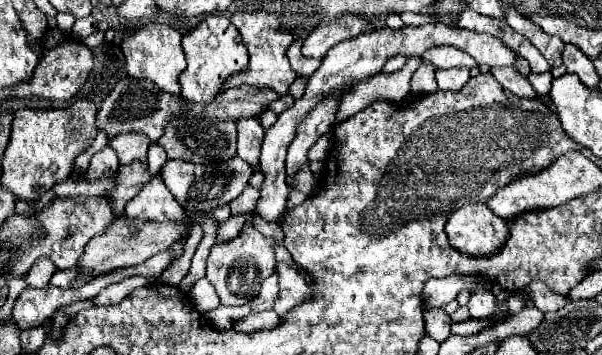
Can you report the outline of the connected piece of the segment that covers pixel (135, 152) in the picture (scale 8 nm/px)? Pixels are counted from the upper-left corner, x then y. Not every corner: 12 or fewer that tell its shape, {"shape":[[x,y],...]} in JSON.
{"shape":[[141,134],[109,142],[121,164],[145,160],[151,140]]}

